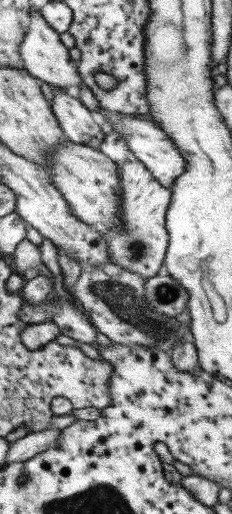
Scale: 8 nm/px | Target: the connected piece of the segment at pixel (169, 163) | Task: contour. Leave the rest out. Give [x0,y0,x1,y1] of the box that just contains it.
[100,107,187,187]

